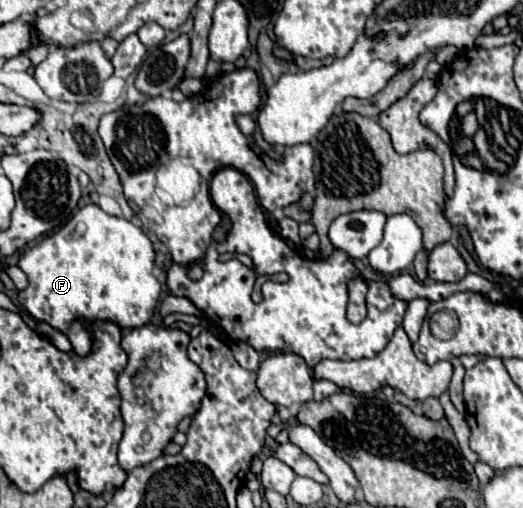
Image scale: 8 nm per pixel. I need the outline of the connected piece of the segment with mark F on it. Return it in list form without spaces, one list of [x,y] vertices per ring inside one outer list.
[[[92,203],[82,207],[60,231],[44,237],[32,249],[24,251],[18,259],[18,267],[28,277],[28,287],[18,291],[18,301],[34,319],[46,321],[66,333],[74,351],[82,357],[88,355],[92,347],[92,334],[85,328],[84,319],[110,319],[120,327],[140,327],[152,319],[160,299],[160,283],[152,275],[154,249],[148,233],[126,219],[106,215]]]

